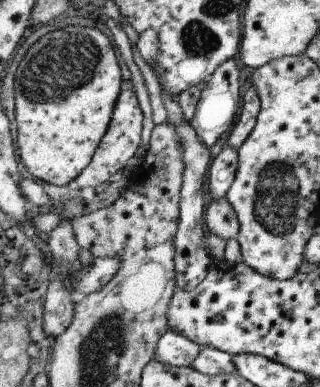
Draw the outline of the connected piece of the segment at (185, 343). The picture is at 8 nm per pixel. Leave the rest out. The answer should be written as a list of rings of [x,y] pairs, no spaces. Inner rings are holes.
[[[170,330],[159,340],[156,359],[169,365],[190,367],[203,347],[176,330]]]

